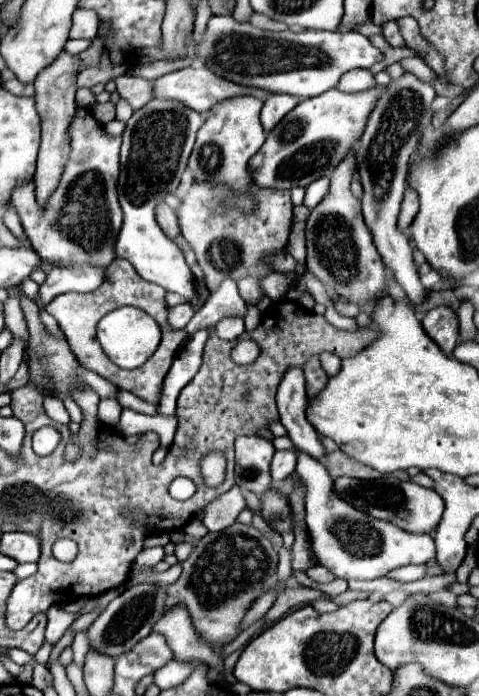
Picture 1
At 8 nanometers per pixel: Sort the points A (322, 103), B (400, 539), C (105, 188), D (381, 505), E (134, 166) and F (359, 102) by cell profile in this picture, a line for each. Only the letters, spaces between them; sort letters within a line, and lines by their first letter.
A F
B
C
D
E

